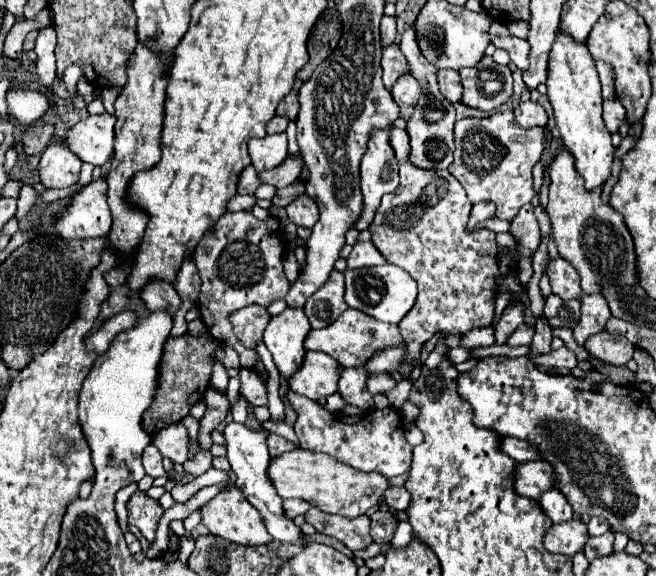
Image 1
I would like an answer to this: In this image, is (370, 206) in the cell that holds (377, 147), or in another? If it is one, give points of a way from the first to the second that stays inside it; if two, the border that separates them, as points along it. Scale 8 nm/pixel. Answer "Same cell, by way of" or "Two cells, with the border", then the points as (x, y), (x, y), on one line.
Same cell, by way of (371, 177)

